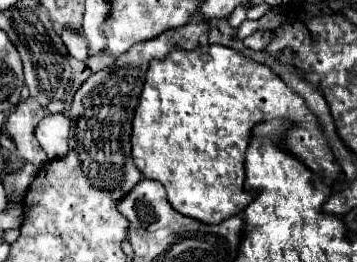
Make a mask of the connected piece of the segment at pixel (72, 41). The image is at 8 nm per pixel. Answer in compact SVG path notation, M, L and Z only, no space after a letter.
M65 26L63 32L61 32L61 40L63 40L63 44L69 50L69 54L75 60L85 60L89 56L89 52L87 52L87 38L81 32L75 32L69 26Z

